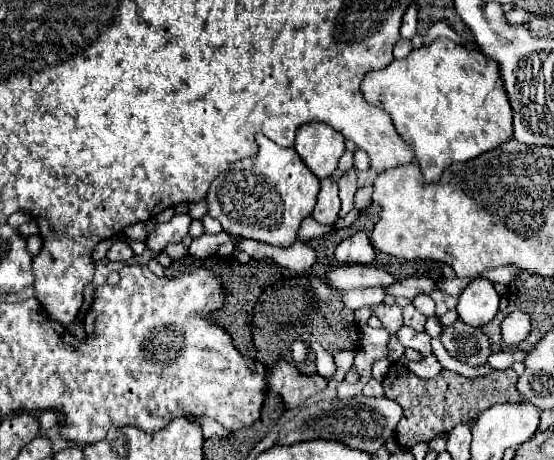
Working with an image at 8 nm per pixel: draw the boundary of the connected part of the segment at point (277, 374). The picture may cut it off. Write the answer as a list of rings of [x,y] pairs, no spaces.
[[[280,360],[268,370],[268,390],[282,396],[286,408],[300,406],[308,396],[326,388],[326,380],[314,376],[300,374],[292,364]]]

